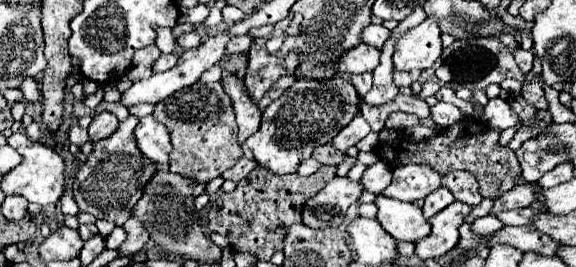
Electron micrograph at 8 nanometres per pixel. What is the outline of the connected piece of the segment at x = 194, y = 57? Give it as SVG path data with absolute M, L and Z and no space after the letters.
M218 31L218 33L210 35L210 39L202 41L202 43L200 43L200 47L196 47L196 49L192 49L192 51L184 51L184 53L180 55L180 59L178 59L178 65L176 65L176 67L172 67L170 71L154 73L154 75L152 75L152 77L148 77L148 79L136 81L128 91L124 91L124 93L122 93L122 97L120 97L120 101L118 101L118 103L126 105L128 109L130 109L130 107L134 107L134 105L138 105L138 103L150 103L150 105L154 105L154 103L158 103L158 101L166 99L168 95L172 95L172 93L180 91L182 87L188 87L188 85L196 83L196 81L198 81L198 77L200 77L206 69L210 69L212 65L216 65L216 63L226 55L224 47L226 47L226 41L228 41L228 39L230 39L230 35L226 35L224 31Z

